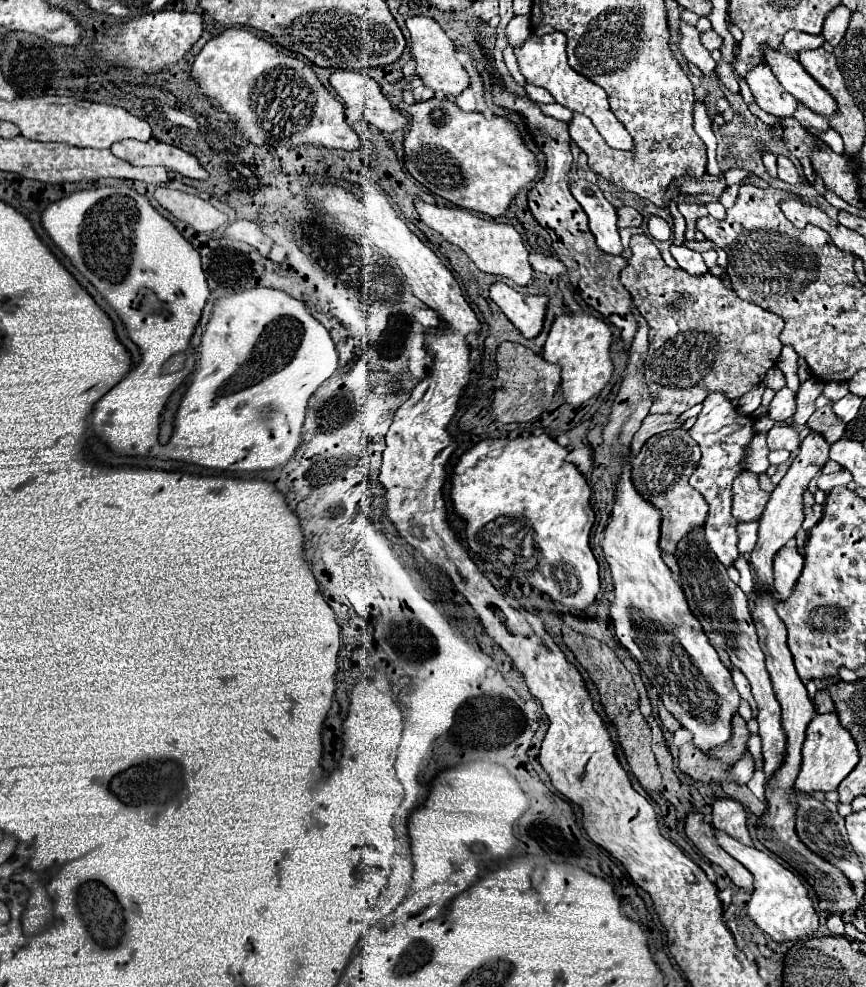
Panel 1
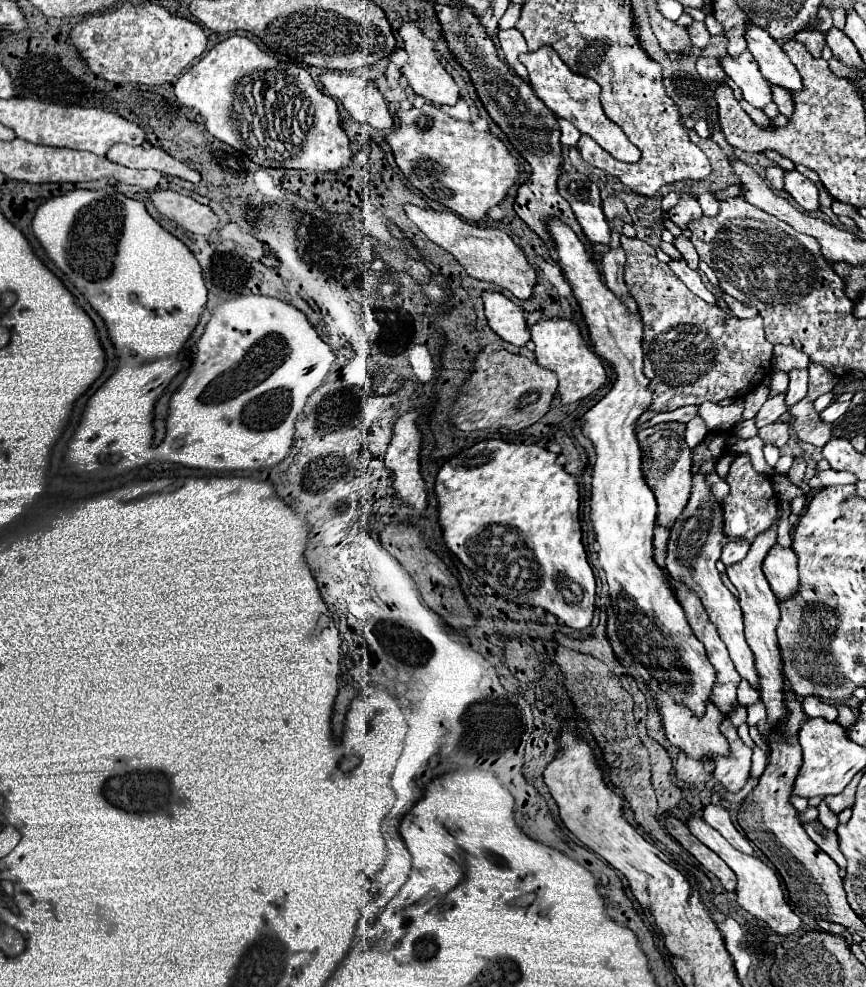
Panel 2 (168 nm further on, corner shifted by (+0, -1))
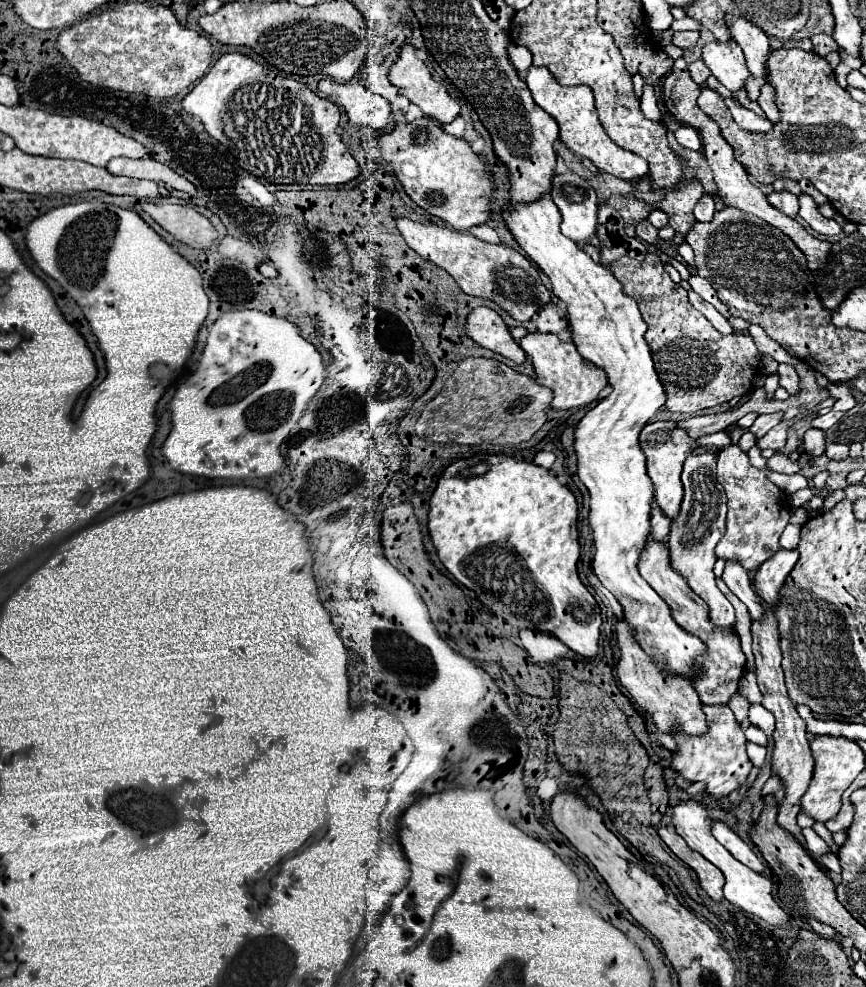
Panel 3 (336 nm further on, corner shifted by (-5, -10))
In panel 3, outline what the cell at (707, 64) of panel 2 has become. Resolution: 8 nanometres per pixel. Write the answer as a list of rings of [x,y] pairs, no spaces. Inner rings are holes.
[[[701,59],[695,61],[695,63],[689,63],[689,73],[691,73],[691,79],[693,79],[697,85],[703,85],[705,79],[711,75]]]

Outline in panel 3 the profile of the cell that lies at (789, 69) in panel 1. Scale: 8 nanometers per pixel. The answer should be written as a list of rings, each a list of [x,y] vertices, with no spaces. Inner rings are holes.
[[[727,13],[725,17],[727,29],[731,33],[731,39],[737,41],[737,45],[743,49],[747,69],[753,77],[765,77],[767,75],[767,57],[769,57],[769,39],[767,35],[755,27],[745,17],[737,17],[733,13]]]

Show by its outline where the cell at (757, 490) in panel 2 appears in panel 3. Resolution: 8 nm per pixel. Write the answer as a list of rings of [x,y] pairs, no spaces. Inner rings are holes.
[[[725,447],[717,461],[717,481],[723,485],[727,495],[727,529],[715,555],[721,559],[735,559],[747,571],[755,571],[767,557],[779,551],[779,535],[789,523],[791,503],[789,497],[767,477],[765,471],[755,469],[749,457],[739,447]]]

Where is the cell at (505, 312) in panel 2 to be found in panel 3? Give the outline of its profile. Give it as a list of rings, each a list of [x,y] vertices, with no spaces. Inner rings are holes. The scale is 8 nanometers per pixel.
[[[475,307],[471,315],[467,315],[465,335],[479,347],[499,353],[515,363],[523,363],[527,357],[517,341],[511,337],[503,319],[489,307]]]

